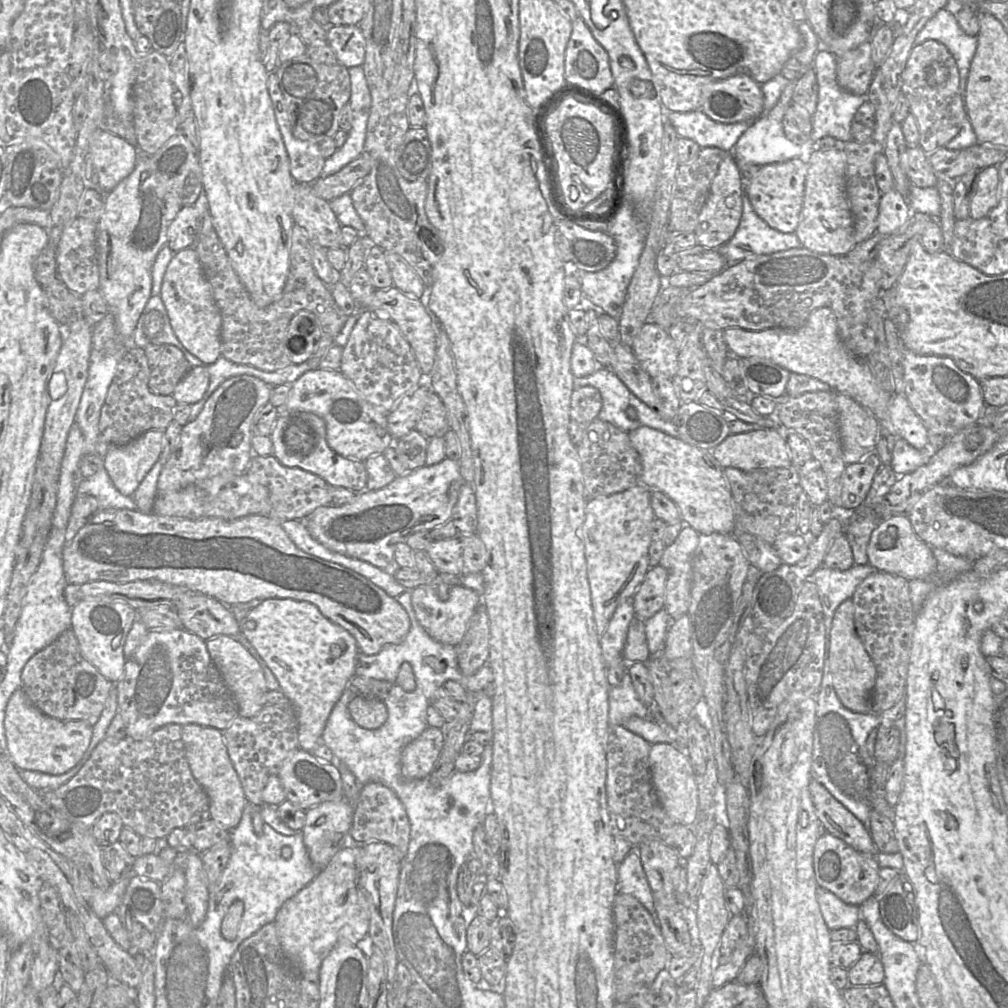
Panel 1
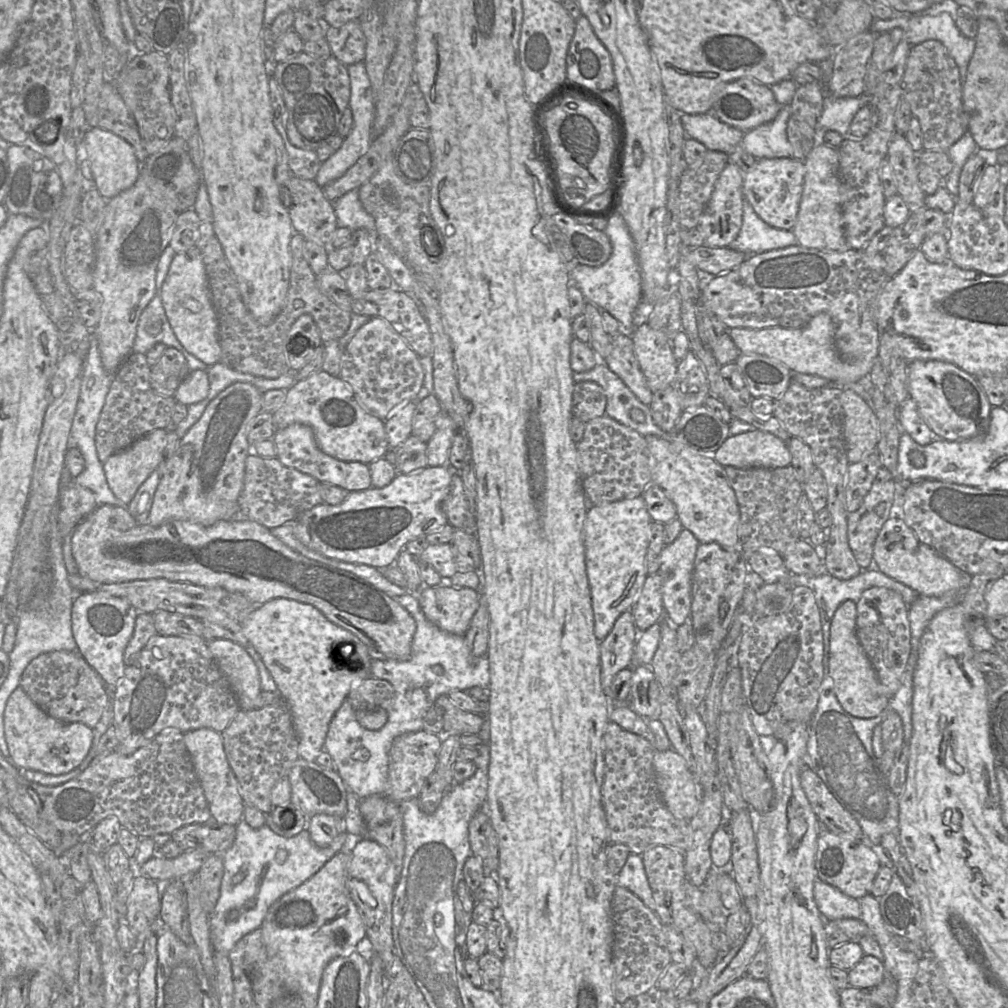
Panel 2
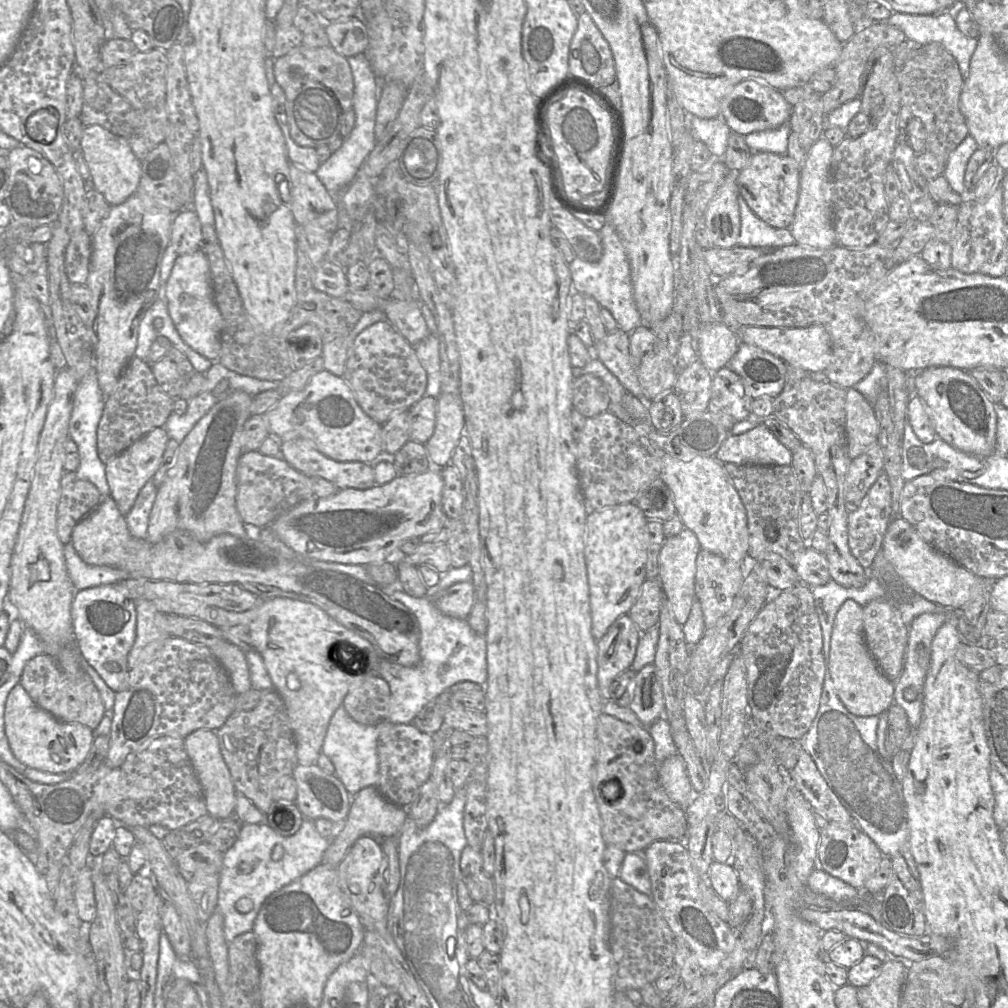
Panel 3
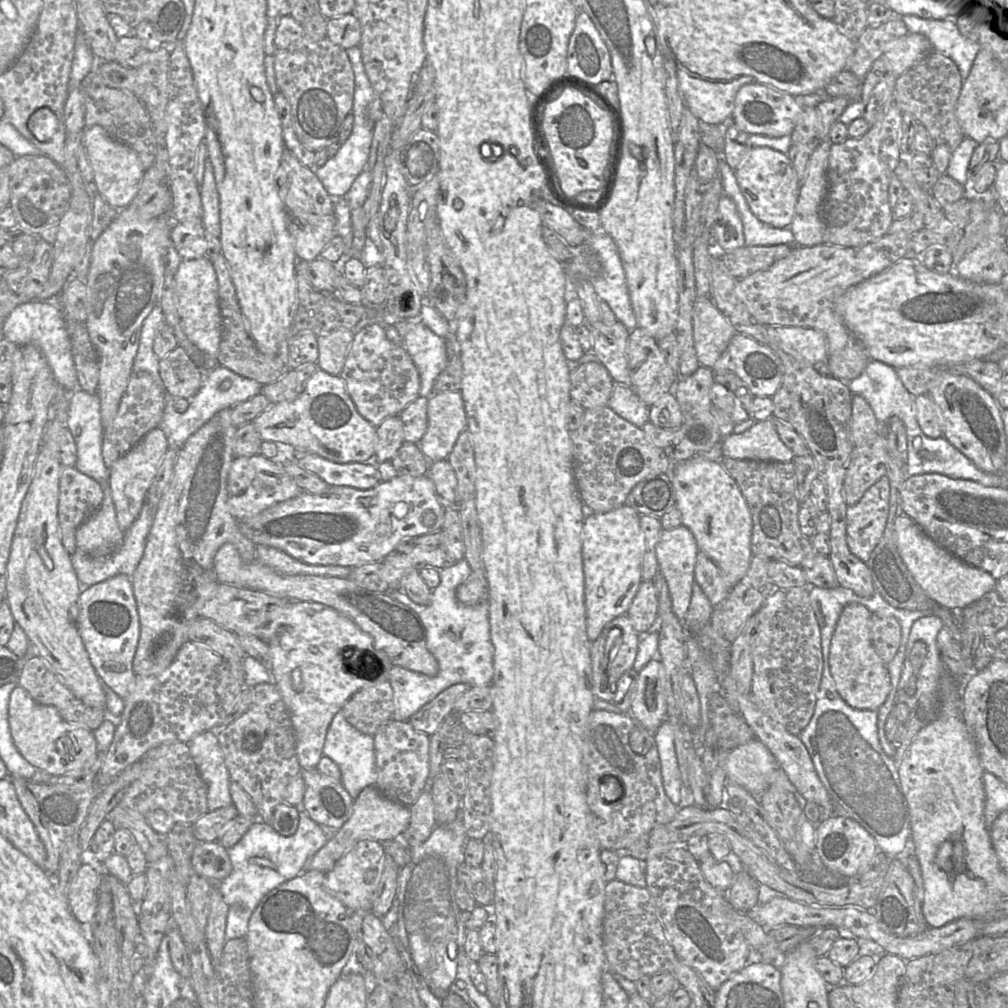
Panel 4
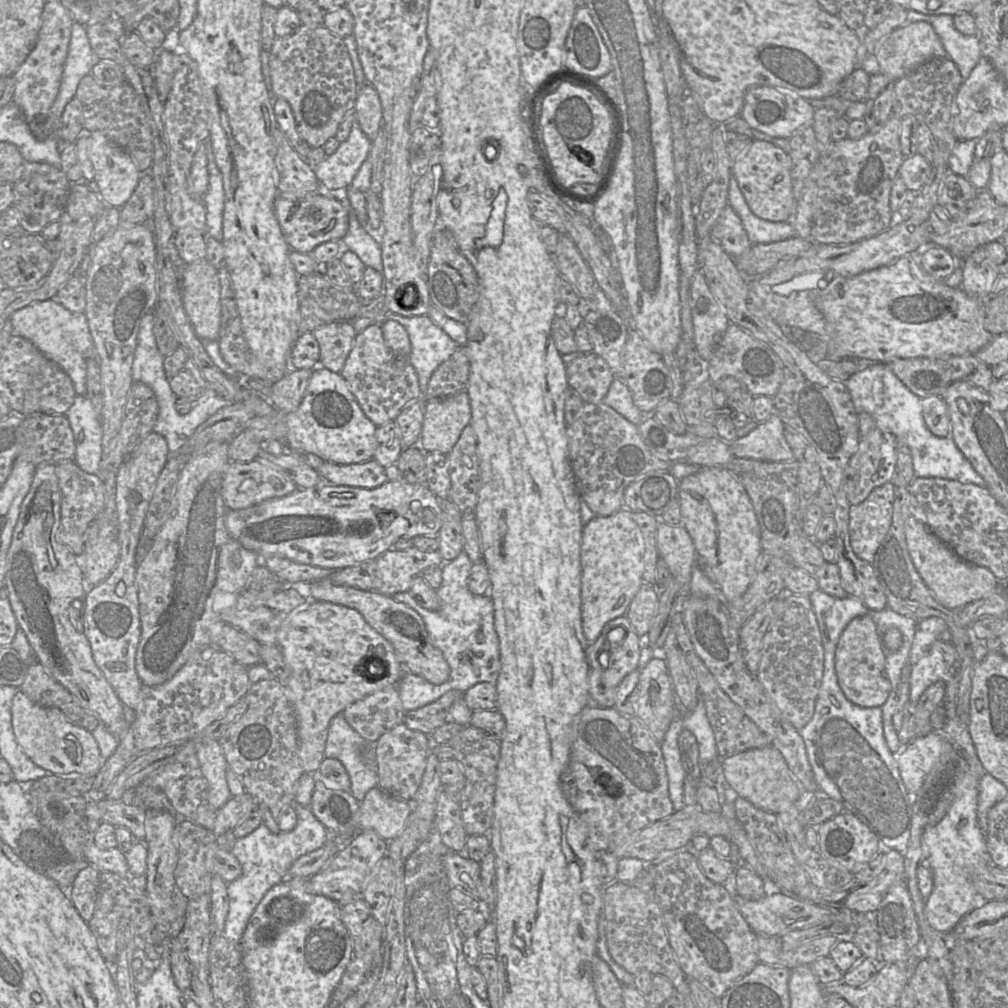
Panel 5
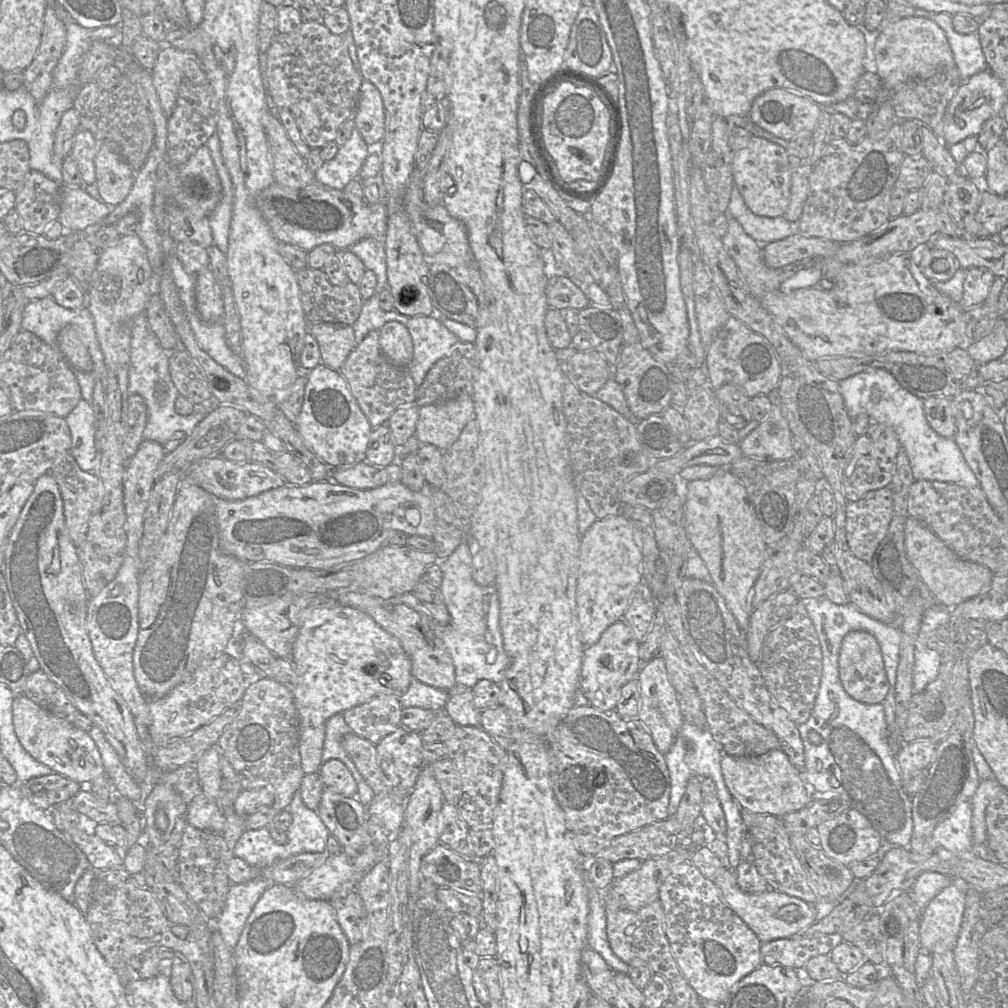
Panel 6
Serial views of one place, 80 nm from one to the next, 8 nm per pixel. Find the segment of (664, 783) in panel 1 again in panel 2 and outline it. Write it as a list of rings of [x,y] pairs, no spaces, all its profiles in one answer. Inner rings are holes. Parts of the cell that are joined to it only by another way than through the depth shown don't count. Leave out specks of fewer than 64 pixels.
[[[673,748],[655,751],[653,767],[660,796],[671,814],[690,821],[698,812],[703,789],[685,759]]]

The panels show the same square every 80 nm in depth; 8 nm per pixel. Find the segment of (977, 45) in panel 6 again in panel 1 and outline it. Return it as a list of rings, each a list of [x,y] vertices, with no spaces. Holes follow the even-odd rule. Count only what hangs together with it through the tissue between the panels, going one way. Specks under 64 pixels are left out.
[[[954,7],[939,10],[917,34],[914,46],[918,46],[926,40],[935,40],[946,46],[954,57],[958,66],[960,82],[959,89],[964,95],[968,80],[970,65],[975,55],[978,38],[967,35],[956,20]]]

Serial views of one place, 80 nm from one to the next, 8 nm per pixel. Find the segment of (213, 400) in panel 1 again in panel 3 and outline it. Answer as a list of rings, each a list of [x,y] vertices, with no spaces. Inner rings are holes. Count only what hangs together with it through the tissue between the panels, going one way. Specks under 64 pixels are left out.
[[[235,391],[216,403],[202,417],[185,437],[176,453],[173,466],[163,483],[158,487],[153,504],[146,540],[151,544],[161,542],[173,531],[181,530],[199,542],[207,542],[214,536],[230,534],[238,538],[247,537],[247,527],[236,508],[236,469],[242,455],[241,434],[245,422],[251,417],[250,406],[253,396],[243,391]]]

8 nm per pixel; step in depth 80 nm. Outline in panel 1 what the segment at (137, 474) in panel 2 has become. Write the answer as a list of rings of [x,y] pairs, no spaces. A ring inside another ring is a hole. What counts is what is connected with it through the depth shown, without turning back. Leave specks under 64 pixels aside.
[[[164,431],[145,432],[134,441],[111,448],[103,458],[104,467],[117,490],[132,497],[144,477],[160,458]]]

